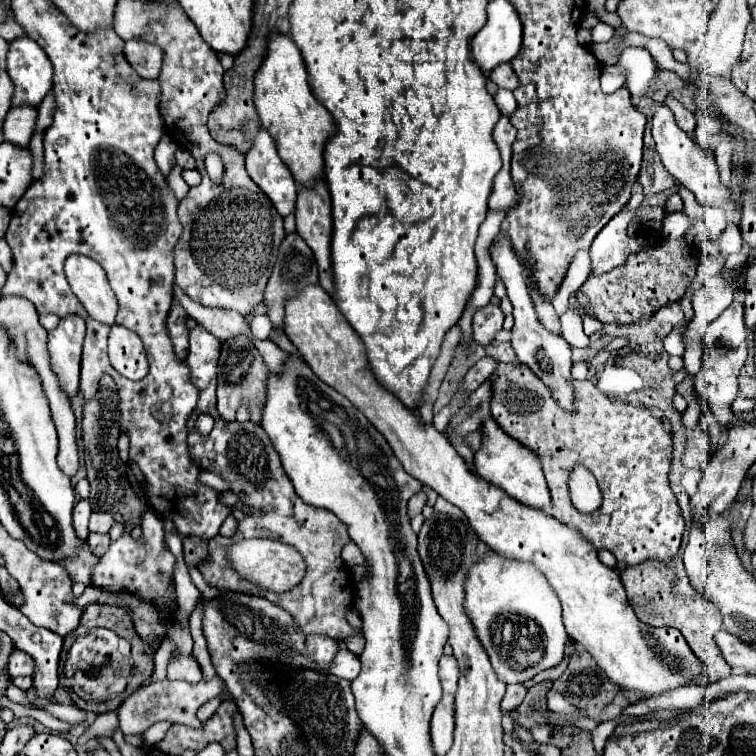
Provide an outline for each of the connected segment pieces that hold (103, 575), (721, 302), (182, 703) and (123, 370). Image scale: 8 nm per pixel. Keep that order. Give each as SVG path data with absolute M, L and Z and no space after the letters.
M147 510L141 520L143 528L143 544L137 544L131 534L121 534L115 542L111 542L109 550L101 556L99 564L93 570L91 582L95 586L107 588L107 590L129 590L139 596L143 596L149 602L161 602L165 598L165 588L169 580L173 578L173 566L175 558L173 554L163 546L163 522L161 518Z
M717 274L711 280L707 280L705 286L695 294L695 298L693 298L695 316L689 322L687 330L683 332L683 342L685 342L683 362L685 362L685 370L689 374L695 376L701 370L703 332L731 304L733 292L737 292L737 284L739 284L739 280L727 282L721 278L721 274Z
M215 678L211 682L199 682L199 684L189 684L181 680L161 680L161 682L149 682L141 688L137 688L121 706L119 706L119 726L123 734L141 734L149 726L161 720L173 720L185 726L193 726L193 716L201 704L207 700L215 698L221 694L223 680Z
M111 328L109 334L111 366L129 380L139 380L147 374L145 348L139 336L127 328Z

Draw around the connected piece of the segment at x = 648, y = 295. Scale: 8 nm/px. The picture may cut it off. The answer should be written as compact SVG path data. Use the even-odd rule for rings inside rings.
M685 238L659 240L653 248L631 254L619 270L609 274L591 274L579 288L579 294L589 298L591 314L601 324L635 324L645 316L655 314L659 308L683 298L685 290L697 276L697 266L703 252L695 244L687 244Z

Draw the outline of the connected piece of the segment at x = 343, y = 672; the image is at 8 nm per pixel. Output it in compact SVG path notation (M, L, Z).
M349 650L337 652L331 664L331 674L339 678L355 678L359 674L359 658L353 656Z

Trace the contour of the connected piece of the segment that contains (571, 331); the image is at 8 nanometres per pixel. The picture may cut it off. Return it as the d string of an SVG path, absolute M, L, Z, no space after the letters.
M567 310L565 314L559 316L561 322L561 338L565 338L571 346L589 346L589 336L583 332L583 318Z

